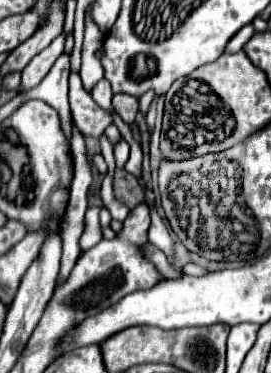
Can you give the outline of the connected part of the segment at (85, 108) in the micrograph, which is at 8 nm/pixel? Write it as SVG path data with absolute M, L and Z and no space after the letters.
M73 70L69 74L69 104L71 104L73 120L85 136L99 138L105 132L105 128L113 124L111 112L103 110L93 102L91 94L83 90L79 72L73 72Z

